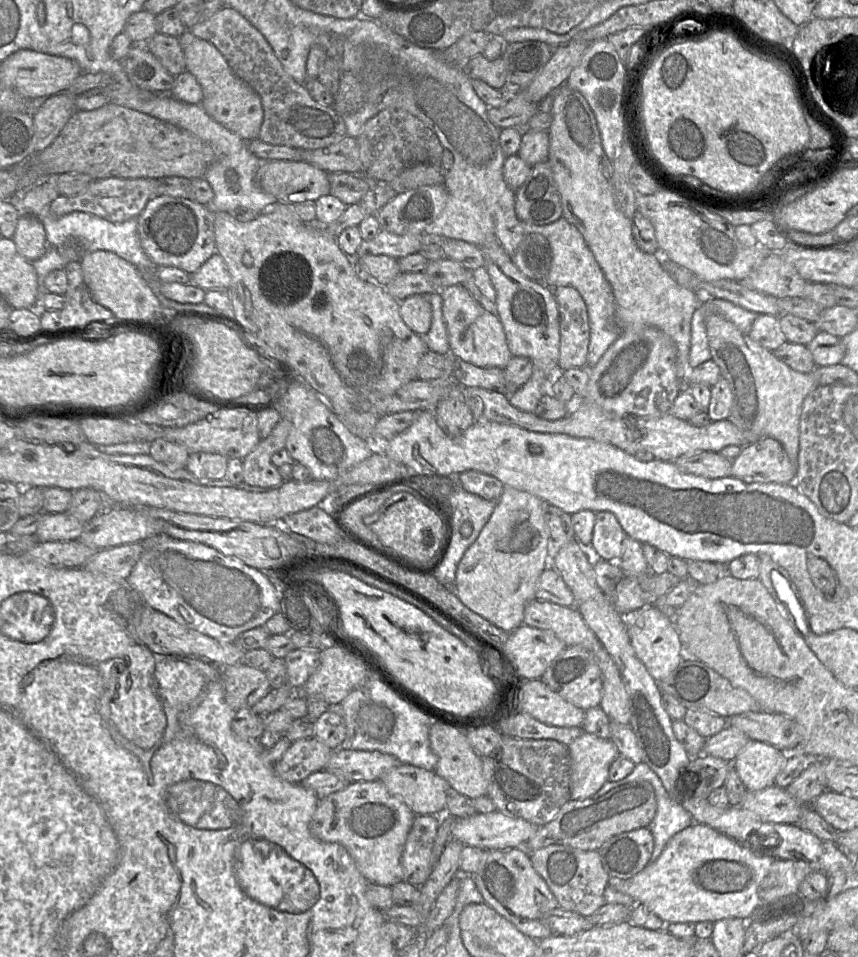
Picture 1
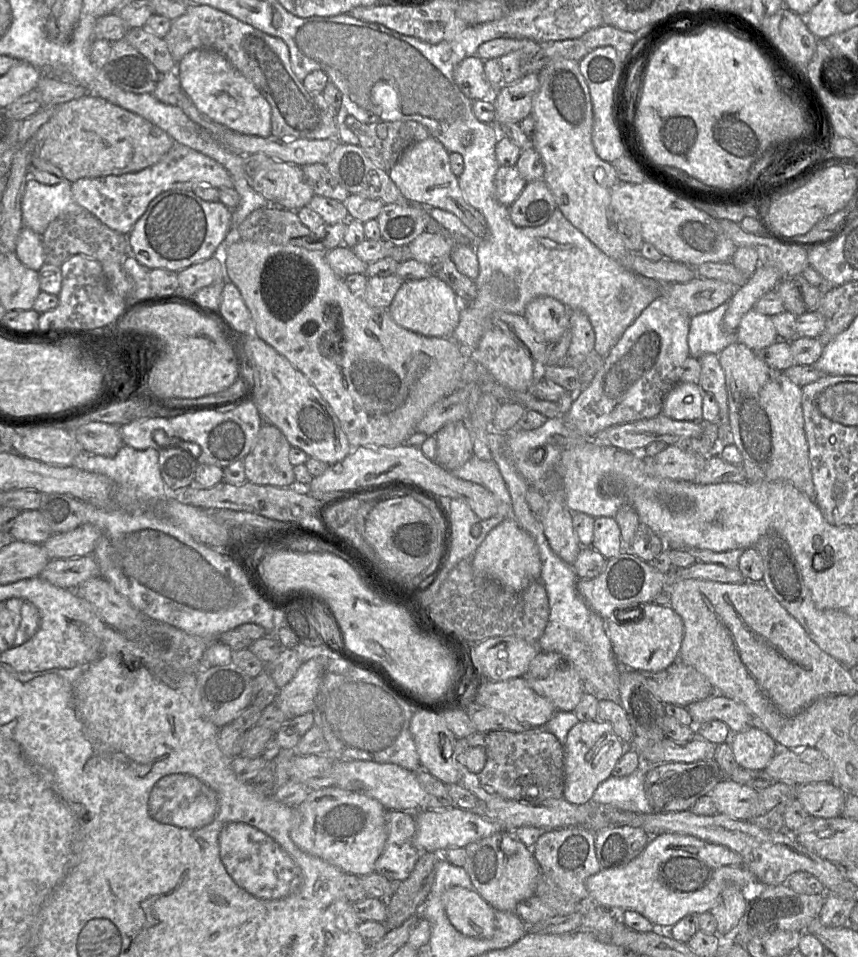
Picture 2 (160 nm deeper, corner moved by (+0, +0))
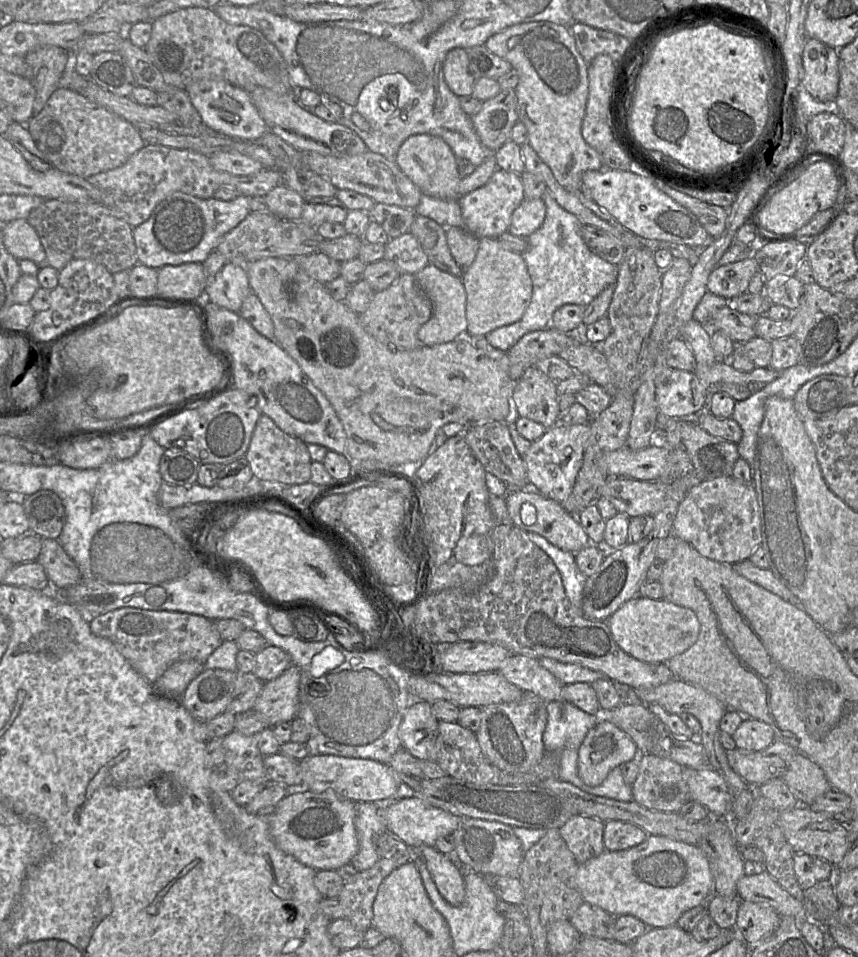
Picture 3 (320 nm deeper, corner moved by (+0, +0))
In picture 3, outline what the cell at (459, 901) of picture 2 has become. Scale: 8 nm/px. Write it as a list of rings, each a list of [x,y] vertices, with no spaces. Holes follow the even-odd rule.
[[[421,845],[412,850],[414,857],[421,857],[425,861],[438,891],[446,902],[455,907],[462,905],[466,891],[459,866],[434,846]]]

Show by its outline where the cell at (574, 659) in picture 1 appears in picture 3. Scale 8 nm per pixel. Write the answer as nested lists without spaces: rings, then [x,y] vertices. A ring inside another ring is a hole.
[[[511,654],[498,672],[523,692],[531,692],[547,703],[563,701],[562,687],[564,685],[542,667],[538,659]]]

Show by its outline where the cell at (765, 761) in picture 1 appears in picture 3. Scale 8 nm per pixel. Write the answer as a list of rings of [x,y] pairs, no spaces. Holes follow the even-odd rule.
[[[745,718],[731,735],[736,747],[748,751],[762,751],[775,742],[773,729],[766,723]]]

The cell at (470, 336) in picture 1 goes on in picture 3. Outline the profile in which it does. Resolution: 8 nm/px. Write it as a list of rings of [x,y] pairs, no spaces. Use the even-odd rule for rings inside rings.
[[[535,366],[527,368],[512,394],[517,415],[549,429],[561,421],[557,383]]]

